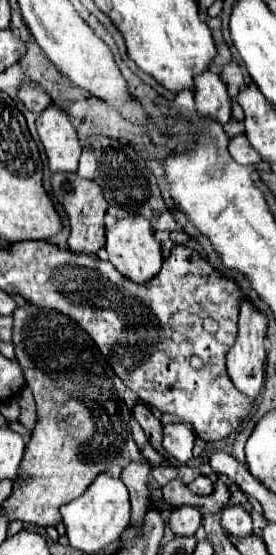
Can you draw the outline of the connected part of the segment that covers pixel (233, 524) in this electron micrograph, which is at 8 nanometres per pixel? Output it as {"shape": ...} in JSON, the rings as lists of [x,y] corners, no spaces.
{"shape":[[[230,506],[230,508],[222,510],[222,528],[230,536],[246,538],[252,532],[252,518],[250,518],[250,514],[244,508]]]}

